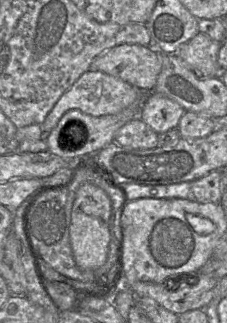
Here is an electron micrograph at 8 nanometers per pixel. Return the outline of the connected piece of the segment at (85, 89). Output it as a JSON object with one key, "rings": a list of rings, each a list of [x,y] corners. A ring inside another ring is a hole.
{"rings":[[[85,71],[74,84],[59,98],[52,110],[40,125],[45,136],[57,125],[60,118],[69,110],[78,109],[92,116],[117,114],[134,104],[144,100],[145,94],[137,87],[101,71]]]}

